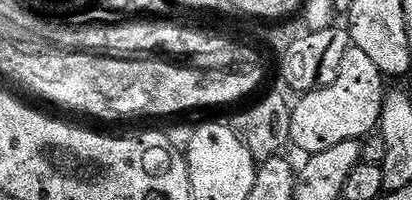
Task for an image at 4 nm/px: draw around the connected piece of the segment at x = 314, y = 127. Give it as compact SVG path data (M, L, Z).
M348 45L342 55L327 55L320 61L314 74L319 85L306 87L307 82L301 79L283 90L286 113L291 116L289 139L309 156L330 149L353 134L363 137L371 130L373 132L380 121L386 92L386 85L382 83L384 76L374 61L354 45Z

